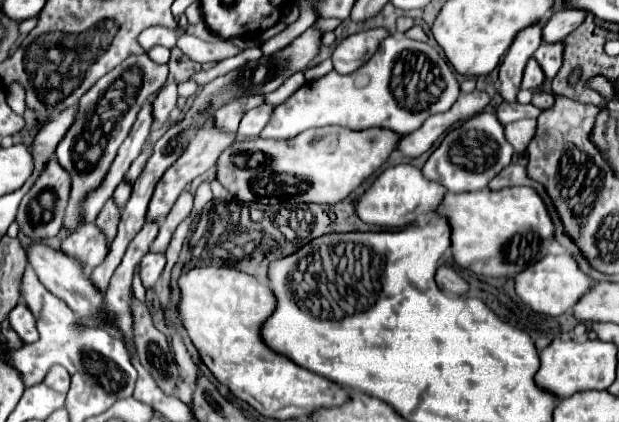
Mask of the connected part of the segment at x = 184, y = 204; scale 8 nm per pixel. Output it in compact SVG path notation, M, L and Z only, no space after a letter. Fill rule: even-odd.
M181 192L181 196L179 196L177 202L173 204L171 212L167 214L167 218L161 222L159 238L157 238L157 242L151 246L151 250L155 250L155 252L157 252L157 250L161 250L161 252L167 250L167 244L169 244L169 240L171 240L171 234L175 232L175 228L179 226L179 222L183 222L183 220L189 216L191 208L193 208L193 196L191 196L189 192Z

